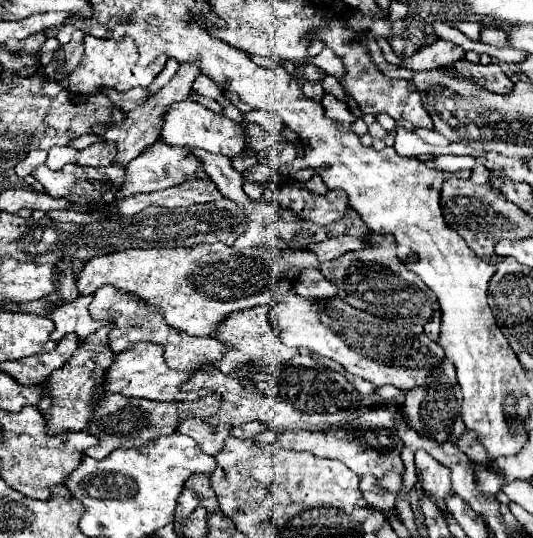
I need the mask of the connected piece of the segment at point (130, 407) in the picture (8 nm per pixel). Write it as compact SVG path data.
M104 393L98 397L98 403L94 407L94 413L90 417L90 423L84 427L84 433L92 433L98 439L98 445L84 449L84 455L94 459L104 459L112 449L118 447L140 447L156 437L170 435L176 429L176 421L199 417L205 419L217 413L221 400L217 395L205 396L196 401L180 401L180 403L156 403L148 399L134 399L134 397L120 397L118 393Z

